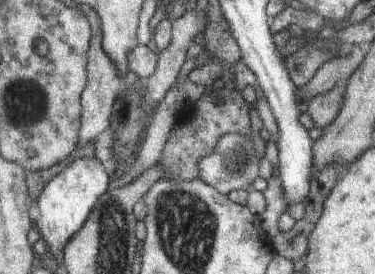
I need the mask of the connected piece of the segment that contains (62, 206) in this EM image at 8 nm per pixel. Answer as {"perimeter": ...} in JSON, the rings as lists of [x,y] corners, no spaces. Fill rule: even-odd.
{"perimeter":[[[90,156],[78,157],[44,186],[38,205],[37,227],[52,253],[61,255],[63,247],[87,223],[96,202],[107,193],[108,175],[99,159]]]}

